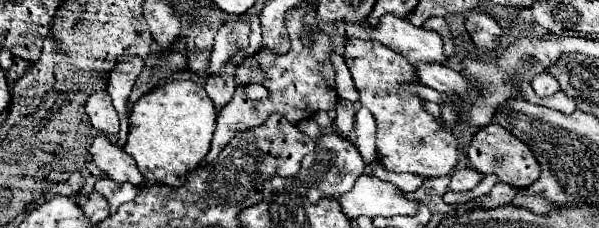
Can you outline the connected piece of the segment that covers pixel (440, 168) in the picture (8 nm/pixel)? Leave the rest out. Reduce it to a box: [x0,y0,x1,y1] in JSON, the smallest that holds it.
[343,39,459,177]

